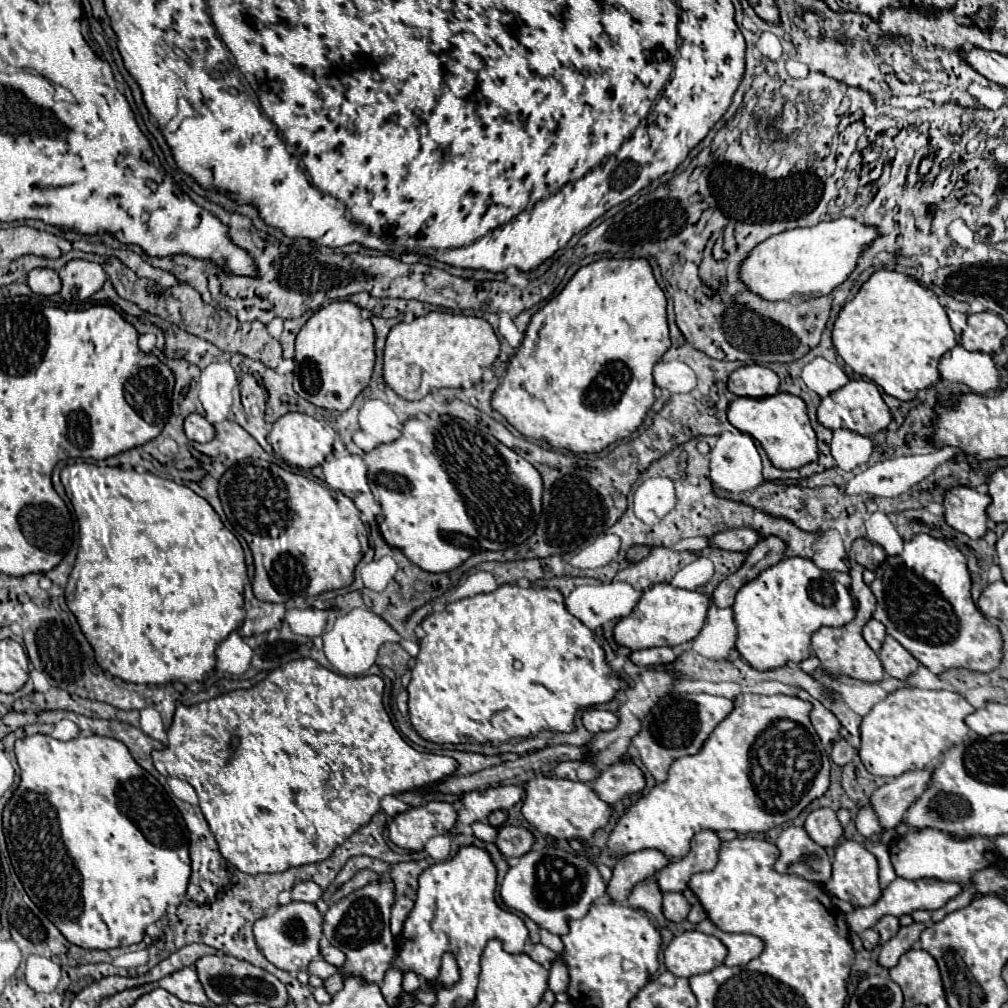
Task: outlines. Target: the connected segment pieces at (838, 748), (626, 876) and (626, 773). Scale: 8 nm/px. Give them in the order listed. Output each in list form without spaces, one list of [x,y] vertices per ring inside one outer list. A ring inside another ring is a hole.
[[[840,738],[840,740],[834,744],[832,754],[830,754],[830,758],[832,758],[838,766],[848,764],[848,762],[852,760],[852,756],[854,756],[854,750],[852,750],[852,746],[850,746],[844,738]]]
[[[640,850],[628,856],[622,856],[612,870],[612,878],[608,882],[610,902],[626,902],[632,888],[662,870],[670,860],[658,850]]]
[[[616,762],[608,766],[594,782],[592,790],[608,804],[622,800],[628,794],[640,792],[644,788],[644,774],[632,762]]]

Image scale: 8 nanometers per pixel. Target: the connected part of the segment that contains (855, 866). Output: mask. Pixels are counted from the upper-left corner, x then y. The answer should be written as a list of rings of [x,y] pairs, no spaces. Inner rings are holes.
[[[846,840],[846,842],[838,844],[834,864],[832,864],[832,876],[830,876],[830,882],[826,882],[826,884],[828,884],[826,886],[828,892],[834,898],[852,902],[854,906],[872,906],[882,894],[882,888],[878,882],[878,860],[876,860],[876,856],[854,840]]]

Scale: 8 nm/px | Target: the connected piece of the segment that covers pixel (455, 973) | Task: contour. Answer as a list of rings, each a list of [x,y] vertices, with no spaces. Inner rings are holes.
[[[446,952],[442,958],[442,968],[440,968],[440,978],[438,982],[442,986],[452,986],[460,979],[459,968],[456,958],[452,952]]]

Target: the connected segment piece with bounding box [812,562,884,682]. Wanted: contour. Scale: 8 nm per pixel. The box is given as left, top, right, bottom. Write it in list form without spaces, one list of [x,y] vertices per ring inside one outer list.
[[[852,562],[850,568],[850,576],[852,576],[852,594],[858,602],[858,610],[856,610],[856,618],[840,628],[830,628],[830,626],[822,626],[814,636],[812,636],[812,650],[814,654],[820,658],[820,662],[824,664],[826,672],[830,674],[848,674],[852,678],[864,680],[864,682],[880,682],[882,680],[882,662],[876,656],[876,652],[866,644],[866,640],[862,638],[862,628],[864,624],[872,618],[872,612],[876,610],[876,598],[872,594],[872,590],[864,584],[862,580],[862,572],[864,566]]]

